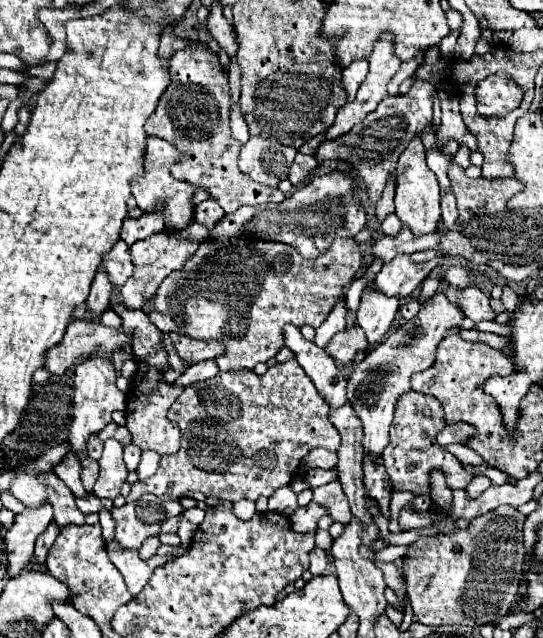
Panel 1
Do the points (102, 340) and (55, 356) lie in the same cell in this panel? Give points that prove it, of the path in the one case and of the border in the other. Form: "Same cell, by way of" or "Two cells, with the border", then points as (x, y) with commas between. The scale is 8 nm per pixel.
Same cell, by way of (77, 349)

